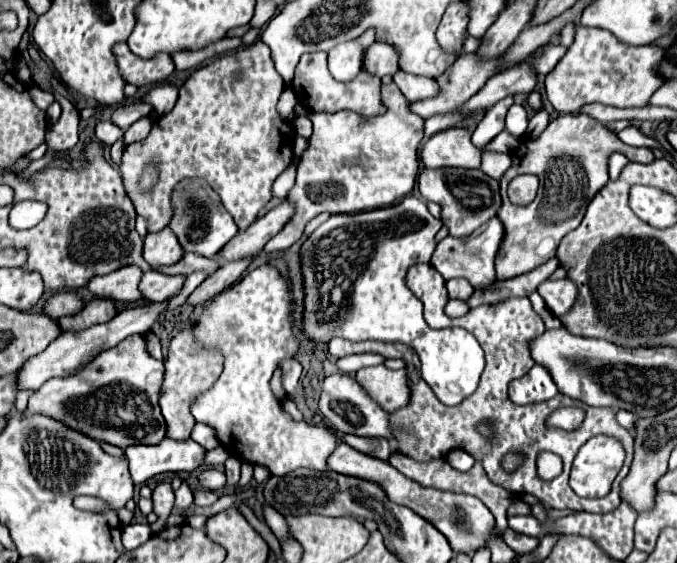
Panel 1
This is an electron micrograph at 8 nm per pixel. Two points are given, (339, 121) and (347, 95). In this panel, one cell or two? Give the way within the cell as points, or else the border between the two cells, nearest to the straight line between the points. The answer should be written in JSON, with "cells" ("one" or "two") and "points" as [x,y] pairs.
{"cells":"two","points":[[298,103],[303,104],[314,112],[334,113],[350,111],[364,118],[371,118],[382,115],[385,112],[385,106],[381,101],[381,86]]}

